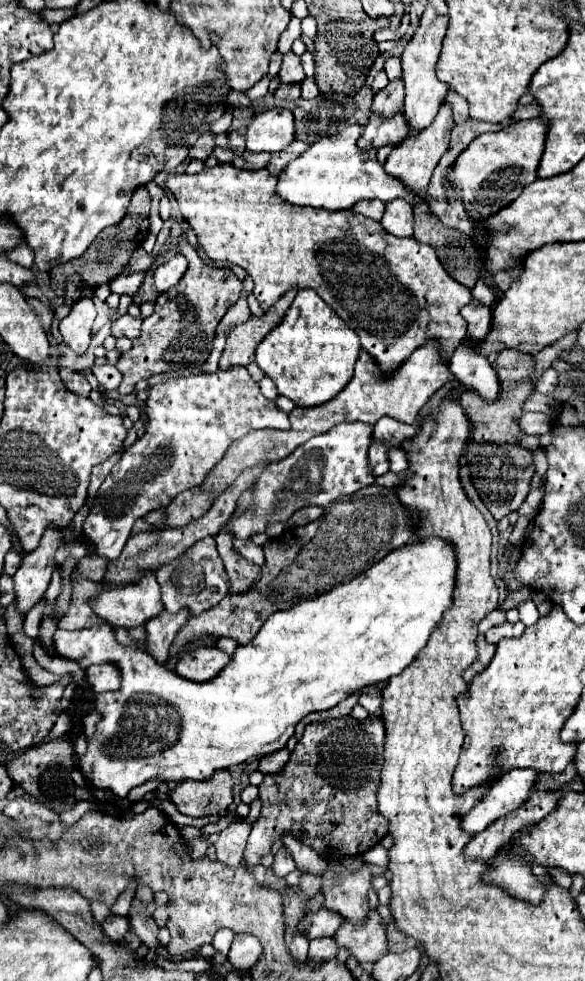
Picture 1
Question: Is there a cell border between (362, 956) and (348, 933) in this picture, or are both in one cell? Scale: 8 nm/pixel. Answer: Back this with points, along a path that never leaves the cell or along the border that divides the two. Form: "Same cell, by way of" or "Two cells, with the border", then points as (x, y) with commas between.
Same cell, by way of (355, 945)

